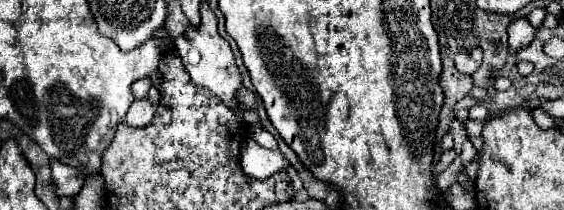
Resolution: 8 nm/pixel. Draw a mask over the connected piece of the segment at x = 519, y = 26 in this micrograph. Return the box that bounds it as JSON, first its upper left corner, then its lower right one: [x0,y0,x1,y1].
[508,19,536,53]

